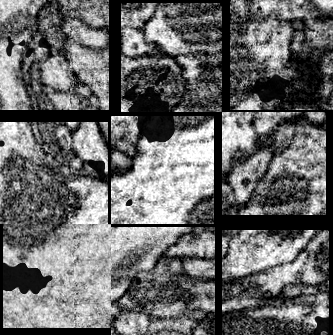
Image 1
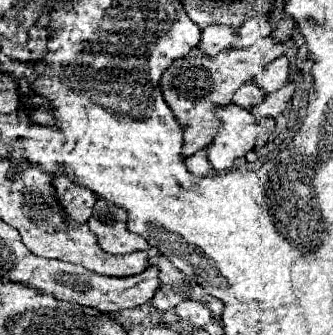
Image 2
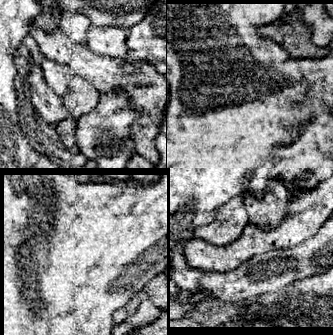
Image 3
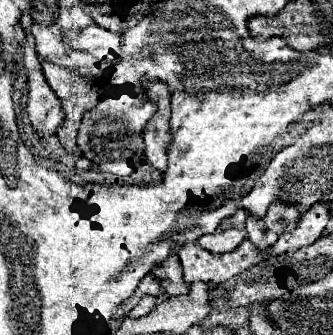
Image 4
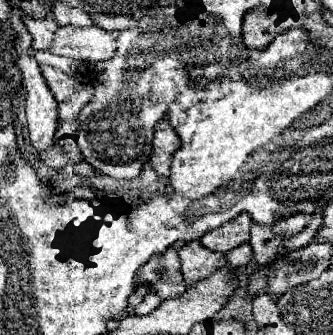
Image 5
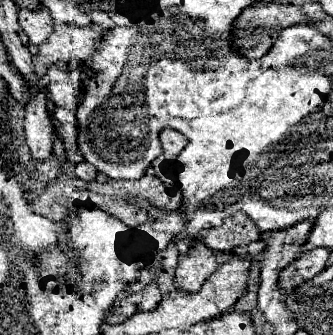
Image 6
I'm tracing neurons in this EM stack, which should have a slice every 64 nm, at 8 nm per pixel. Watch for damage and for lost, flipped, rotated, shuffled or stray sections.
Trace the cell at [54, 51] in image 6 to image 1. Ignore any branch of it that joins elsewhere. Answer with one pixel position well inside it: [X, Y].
[133, 41]

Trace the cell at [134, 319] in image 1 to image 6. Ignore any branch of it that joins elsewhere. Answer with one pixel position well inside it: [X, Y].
[152, 296]

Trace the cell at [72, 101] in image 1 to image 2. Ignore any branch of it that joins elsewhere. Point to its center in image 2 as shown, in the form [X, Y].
[272, 105]

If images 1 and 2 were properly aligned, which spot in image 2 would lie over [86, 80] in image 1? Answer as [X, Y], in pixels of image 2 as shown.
[244, 82]

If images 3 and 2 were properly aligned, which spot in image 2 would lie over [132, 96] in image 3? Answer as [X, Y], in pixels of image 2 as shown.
[199, 96]

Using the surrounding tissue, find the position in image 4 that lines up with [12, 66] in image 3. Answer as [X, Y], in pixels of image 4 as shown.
[13, 66]

